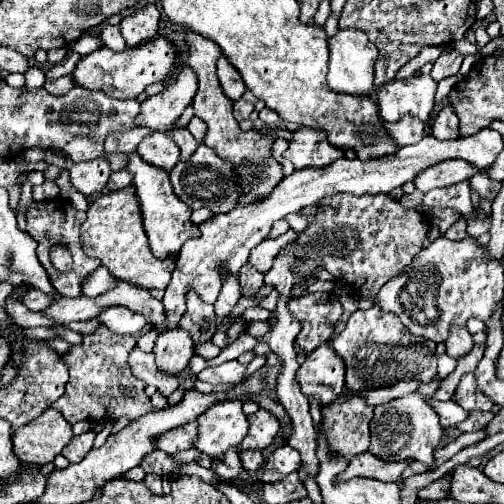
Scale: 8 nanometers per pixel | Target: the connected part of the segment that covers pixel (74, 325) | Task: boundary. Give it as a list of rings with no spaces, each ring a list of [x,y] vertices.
[[[90,319],[87,321],[67,323],[67,325],[61,325],[61,327],[67,327],[67,329],[79,333],[79,335],[87,335],[97,331],[101,327],[101,323],[99,323],[99,319]]]

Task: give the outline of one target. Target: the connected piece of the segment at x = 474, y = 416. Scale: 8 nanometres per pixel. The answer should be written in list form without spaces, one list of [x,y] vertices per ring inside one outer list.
[[[473,411],[473,413],[469,413],[469,417],[465,419],[465,423],[459,423],[459,425],[457,425],[457,429],[459,429],[461,433],[479,431],[479,429],[483,429],[491,419],[493,419],[493,413],[491,413],[491,411],[489,411],[489,413]]]

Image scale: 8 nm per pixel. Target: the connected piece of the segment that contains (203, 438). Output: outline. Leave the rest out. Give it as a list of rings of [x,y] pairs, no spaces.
[[[225,399],[201,413],[197,419],[197,441],[193,441],[193,447],[209,457],[219,459],[229,447],[237,449],[247,431],[249,423],[241,411],[241,401]]]

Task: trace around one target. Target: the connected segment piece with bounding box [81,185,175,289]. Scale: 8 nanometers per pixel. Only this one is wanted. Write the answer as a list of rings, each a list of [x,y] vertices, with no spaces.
[[[133,185],[121,191],[103,193],[89,203],[87,219],[81,225],[81,243],[85,255],[101,259],[101,265],[107,267],[109,273],[119,281],[127,281],[145,289],[165,289],[169,285],[175,259],[153,257],[141,225],[141,207],[137,203]]]

